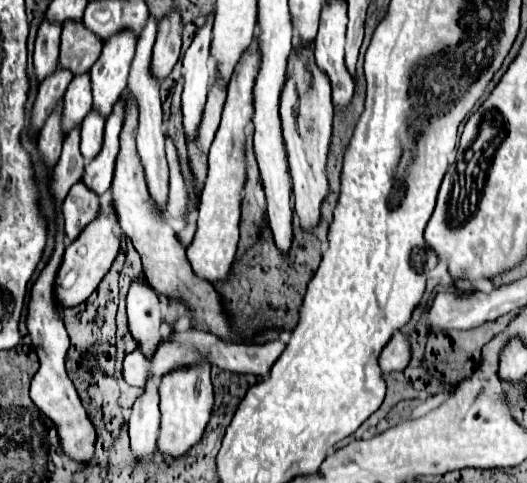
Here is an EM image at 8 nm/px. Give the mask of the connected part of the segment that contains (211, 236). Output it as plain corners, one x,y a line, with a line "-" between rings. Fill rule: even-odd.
256,30
252,44
244,50
228,82
228,98
222,110
222,122
208,154
208,180
200,198
198,230
190,248
186,250
192,270
198,276
206,278
208,282
222,280
228,276
238,246
238,222
240,222
242,190
246,182
246,156
244,156
246,126
254,116
254,80
258,68
260,68
260,40

